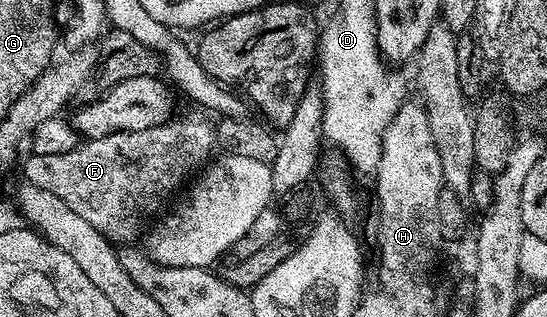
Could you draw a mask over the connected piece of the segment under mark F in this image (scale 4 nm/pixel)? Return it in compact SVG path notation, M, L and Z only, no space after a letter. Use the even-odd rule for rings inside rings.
M201 116L177 118L145 132L117 132L97 139L86 139L69 152L30 155L30 160L25 164L24 179L43 190L49 190L55 194L55 198L63 198L63 202L67 202L67 206L71 206L79 218L91 222L91 226L95 226L95 230L102 232L110 242L136 241L133 239L146 231L150 221L214 155L214 125L208 124Z

